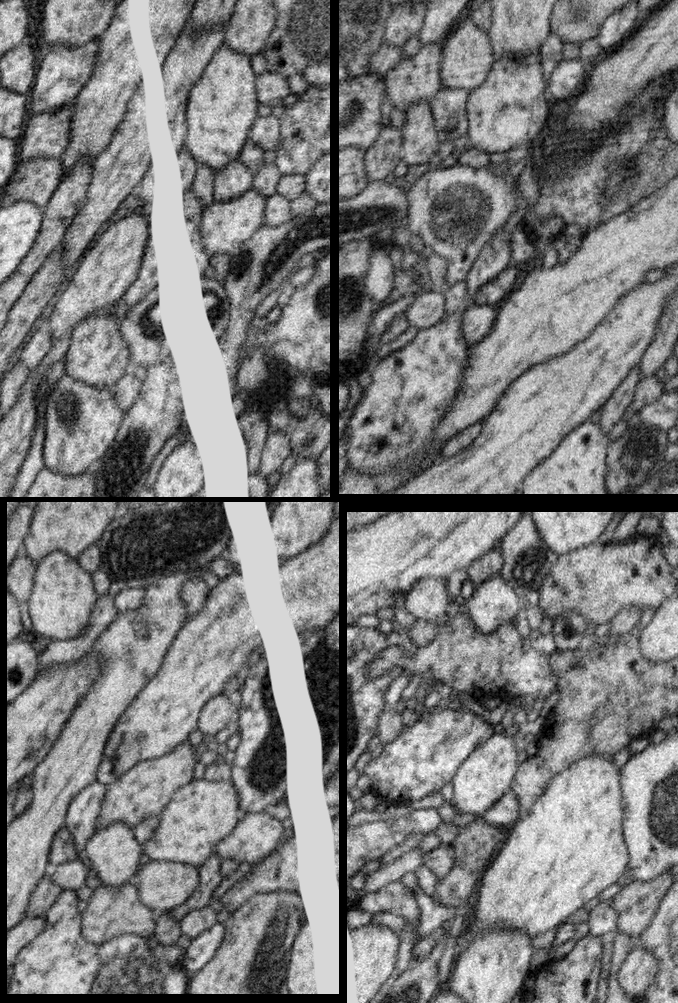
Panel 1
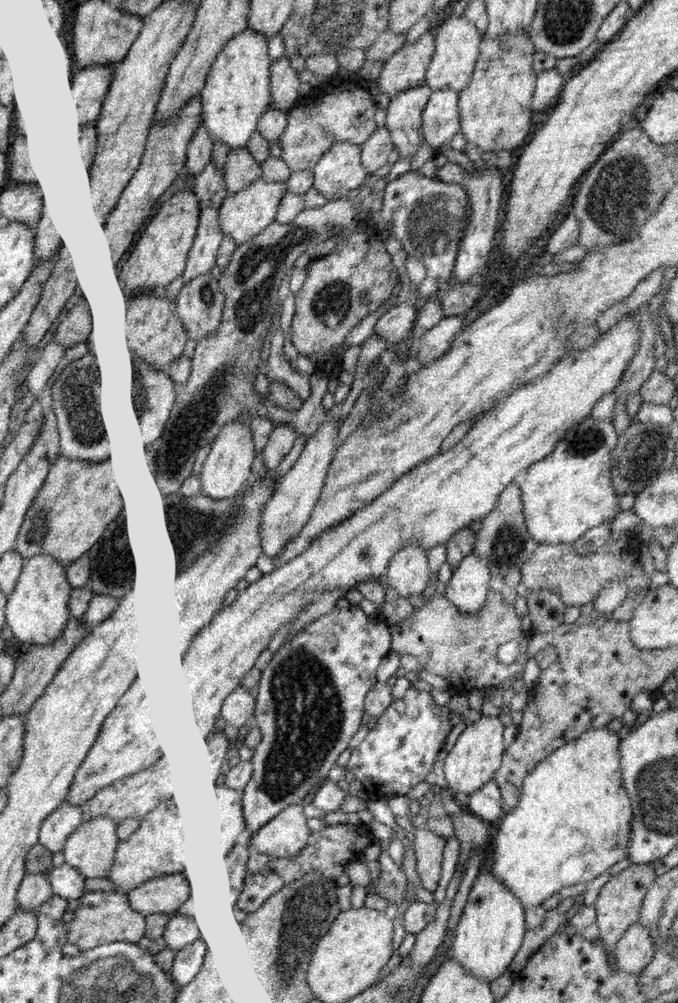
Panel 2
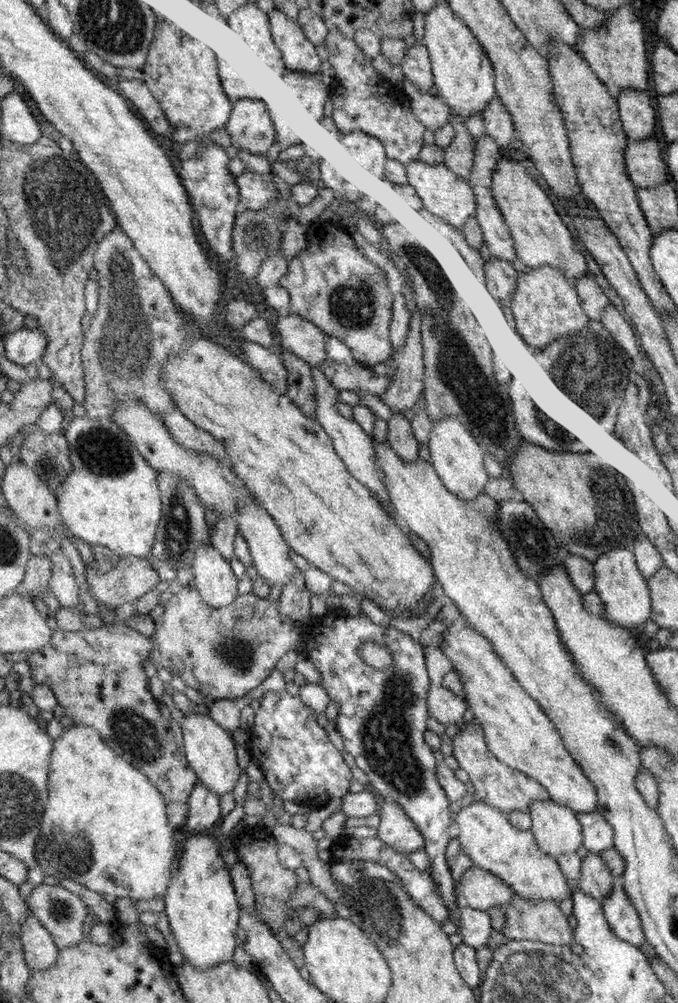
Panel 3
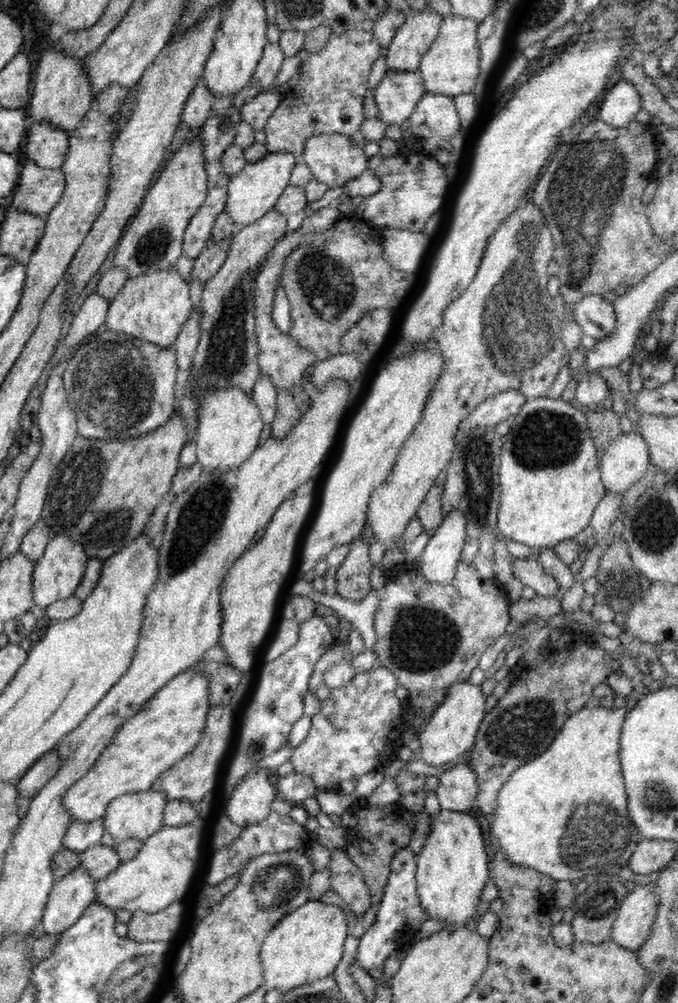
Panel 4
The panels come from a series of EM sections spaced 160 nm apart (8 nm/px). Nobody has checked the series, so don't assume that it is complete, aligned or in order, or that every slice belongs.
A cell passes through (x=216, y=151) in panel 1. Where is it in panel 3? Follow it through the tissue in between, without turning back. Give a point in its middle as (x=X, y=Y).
(x=461, y=76)

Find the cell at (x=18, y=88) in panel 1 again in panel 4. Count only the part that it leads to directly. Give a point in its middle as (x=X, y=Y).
(x=11, y=89)

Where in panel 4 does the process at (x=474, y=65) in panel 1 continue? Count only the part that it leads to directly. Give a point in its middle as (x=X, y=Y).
(x=449, y=70)

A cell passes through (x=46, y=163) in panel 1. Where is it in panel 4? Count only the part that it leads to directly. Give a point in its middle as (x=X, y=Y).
(x=19, y=235)

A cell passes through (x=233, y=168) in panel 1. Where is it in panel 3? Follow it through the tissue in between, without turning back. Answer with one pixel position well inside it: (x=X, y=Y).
(x=457, y=158)

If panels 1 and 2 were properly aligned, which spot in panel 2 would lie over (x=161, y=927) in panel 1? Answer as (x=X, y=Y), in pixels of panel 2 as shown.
(x=146, y=939)

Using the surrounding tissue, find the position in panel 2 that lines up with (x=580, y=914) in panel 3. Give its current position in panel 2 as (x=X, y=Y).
(x=63, y=914)

